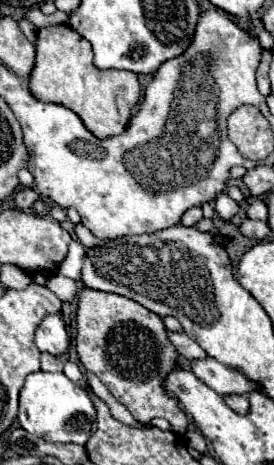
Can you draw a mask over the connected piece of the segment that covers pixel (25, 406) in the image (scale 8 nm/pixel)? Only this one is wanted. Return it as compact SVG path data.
M38 370L26 376L20 390L18 422L26 432L40 436L46 442L74 442L84 446L90 434L96 430L96 410L86 390L76 386L62 372L50 374Z

